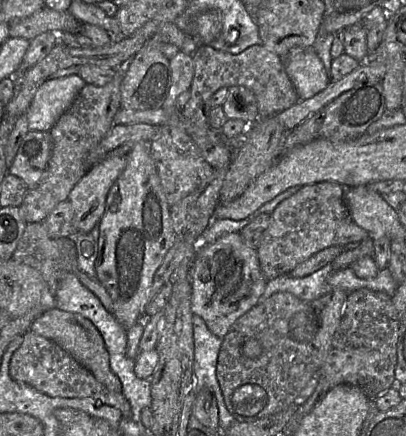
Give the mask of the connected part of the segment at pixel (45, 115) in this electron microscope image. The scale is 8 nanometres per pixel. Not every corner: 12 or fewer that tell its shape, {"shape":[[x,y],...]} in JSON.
{"shape":[[45,80],[27,111],[29,130],[50,131],[86,84]]}

